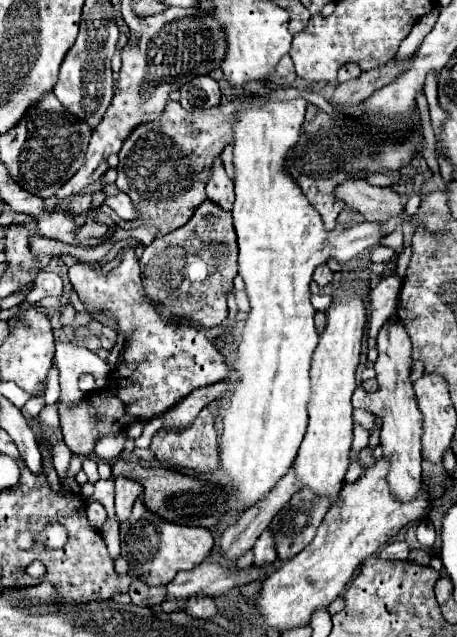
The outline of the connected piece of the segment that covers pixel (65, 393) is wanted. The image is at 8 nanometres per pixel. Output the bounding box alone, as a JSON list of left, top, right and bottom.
[54,343,110,407]

